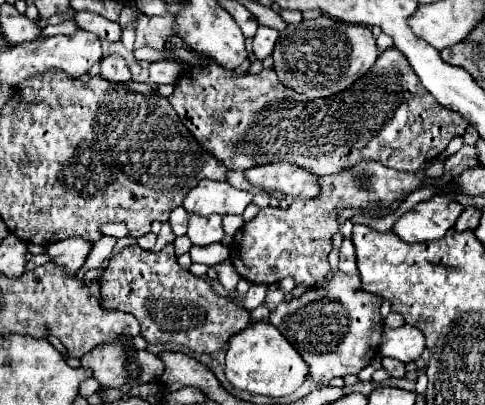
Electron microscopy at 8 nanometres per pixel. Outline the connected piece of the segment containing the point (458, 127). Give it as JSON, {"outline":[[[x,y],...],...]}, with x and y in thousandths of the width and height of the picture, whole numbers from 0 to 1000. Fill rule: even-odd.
{"outline":[[[814,114],[790,123],[765,173],[724,217],[666,247],[637,247],[633,237],[584,212],[563,168],[542,173],[538,183],[480,188],[480,178],[460,173],[427,143],[410,148],[427,158],[427,168],[390,168],[369,193],[361,227],[344,247],[365,272],[377,306],[394,321],[406,351],[435,370],[435,380],[443,380],[472,420],[509,420],[534,405],[592,395],[658,435],[674,435],[687,425],[711,425],[736,400],[769,395],[823,425],[860,425],[880,395],[901,390],[922,365],[930,341],[955,336],[967,311],[955,286],[913,267],[872,217],[847,158]]]}

